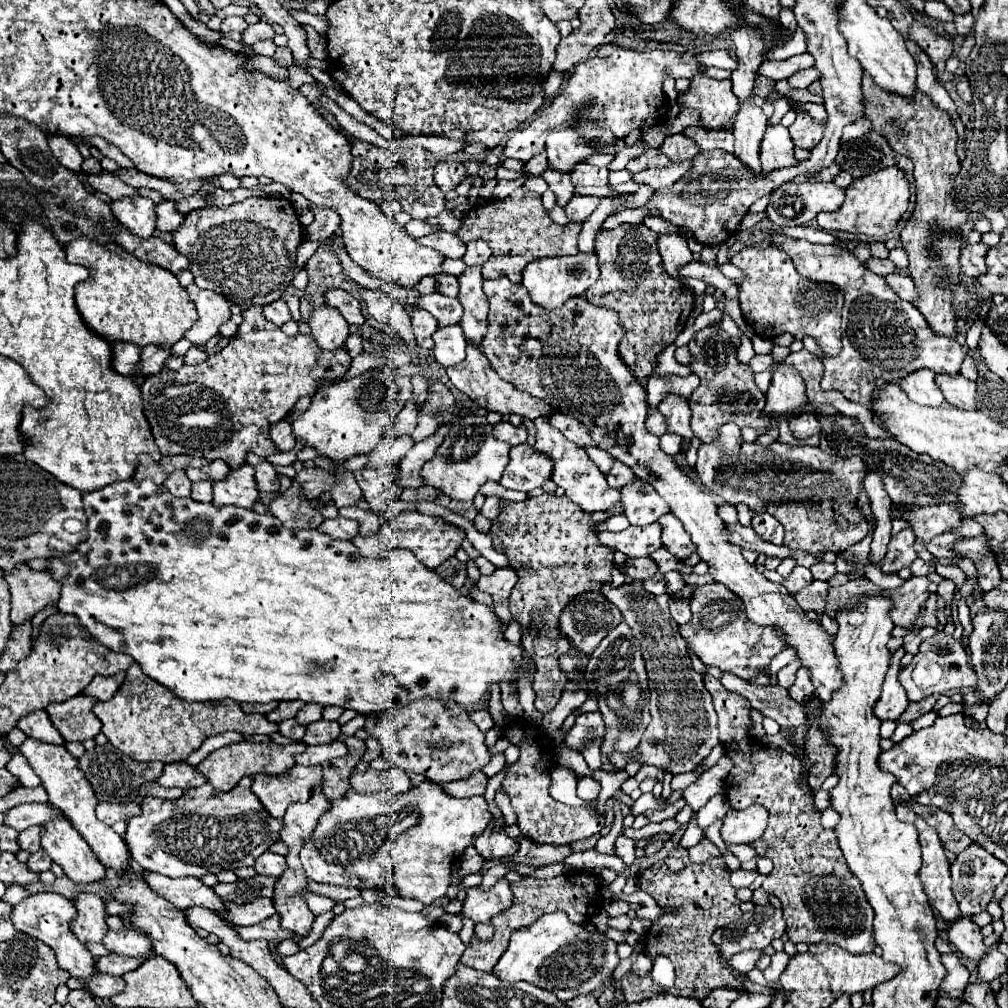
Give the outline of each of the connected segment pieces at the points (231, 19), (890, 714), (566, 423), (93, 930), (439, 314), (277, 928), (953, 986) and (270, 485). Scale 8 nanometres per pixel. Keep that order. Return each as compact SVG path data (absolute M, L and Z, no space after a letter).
M228 16L228 18L222 20L220 30L236 30L236 32L242 32L246 26L248 26L248 22L242 16Z
M903 646L899 647L893 654L889 669L886 673L886 680L884 680L884 686L882 686L882 696L880 700L876 702L874 706L874 714L880 718L880 720L898 720L900 714L908 708L910 700L906 698L906 692L902 690L902 684L898 682L898 670L899 663L906 653Z
M554 412L554 414L548 414L546 420L550 420L550 424L554 428L558 428L568 440L576 442L580 448L588 446L588 444L594 444L594 440L590 438L588 430L572 416L566 416L566 414L560 414L560 412Z
M80 894L74 900L74 906L78 910L76 920L72 922L72 932L76 934L76 938L84 944L102 942L102 938L108 932L106 928L108 914L102 898L94 894Z
M438 292L432 294L424 294L424 296L416 296L414 306L422 306L426 308L440 326L448 326L448 324L458 324L462 318L462 306L456 298L450 296L442 296Z
M274 914L272 918L266 918L262 924L254 924L254 926L234 926L234 930L244 940L264 938L264 940L280 940L282 942L286 938L294 938L296 934L290 934L290 930L282 928L280 920L282 918L278 918L278 914Z
M944 954L942 964L946 966L948 976L940 984L940 994L948 996L948 998L960 998L970 982L968 968L960 962L960 958L956 954Z
M248 454L248 464L254 466L256 470L256 484L258 484L258 490L260 492L272 492L276 494L278 492L278 474L276 474L276 466L270 464L266 458L262 456L256 456L256 454Z

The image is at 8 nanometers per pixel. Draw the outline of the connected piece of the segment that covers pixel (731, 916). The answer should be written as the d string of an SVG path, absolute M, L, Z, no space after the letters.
M680 846L672 850L670 856L684 860L684 870L672 872L664 860L658 860L638 876L640 888L650 894L664 910L664 914L644 936L648 948L646 956L652 958L656 954L666 954L672 960L676 968L676 984L672 988L674 996L690 996L702 1000L714 988L722 986L744 990L740 982L742 976L724 964L716 946L710 942L710 936L716 928L730 924L742 916L736 888L730 882L730 868L726 866L722 856L710 858L704 864L694 864L690 862L688 852Z

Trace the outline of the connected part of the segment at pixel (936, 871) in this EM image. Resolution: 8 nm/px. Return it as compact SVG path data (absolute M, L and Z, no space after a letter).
M898 802L896 806L896 816L902 820L902 822L912 822L918 830L918 842L922 846L922 868L918 872L918 878L924 886L924 892L928 896L928 902L934 910L940 912L940 916L946 920L946 922L952 922L956 918L962 916L962 912L958 910L958 904L956 904L956 898L952 894L952 884L950 884L950 862L944 854L944 846L942 846L942 840L938 838L938 834L934 834L934 830L930 830L930 826L926 826L926 822L922 818L918 818L918 814L914 814L910 810L910 804L908 802Z

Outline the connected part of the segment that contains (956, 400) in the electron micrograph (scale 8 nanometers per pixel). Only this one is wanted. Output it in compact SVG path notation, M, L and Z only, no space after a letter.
M938 374L936 382L940 386L940 390L944 392L946 402L950 402L956 408L962 410L978 410L976 404L976 382L962 378L960 374L956 376L948 376L948 374Z

